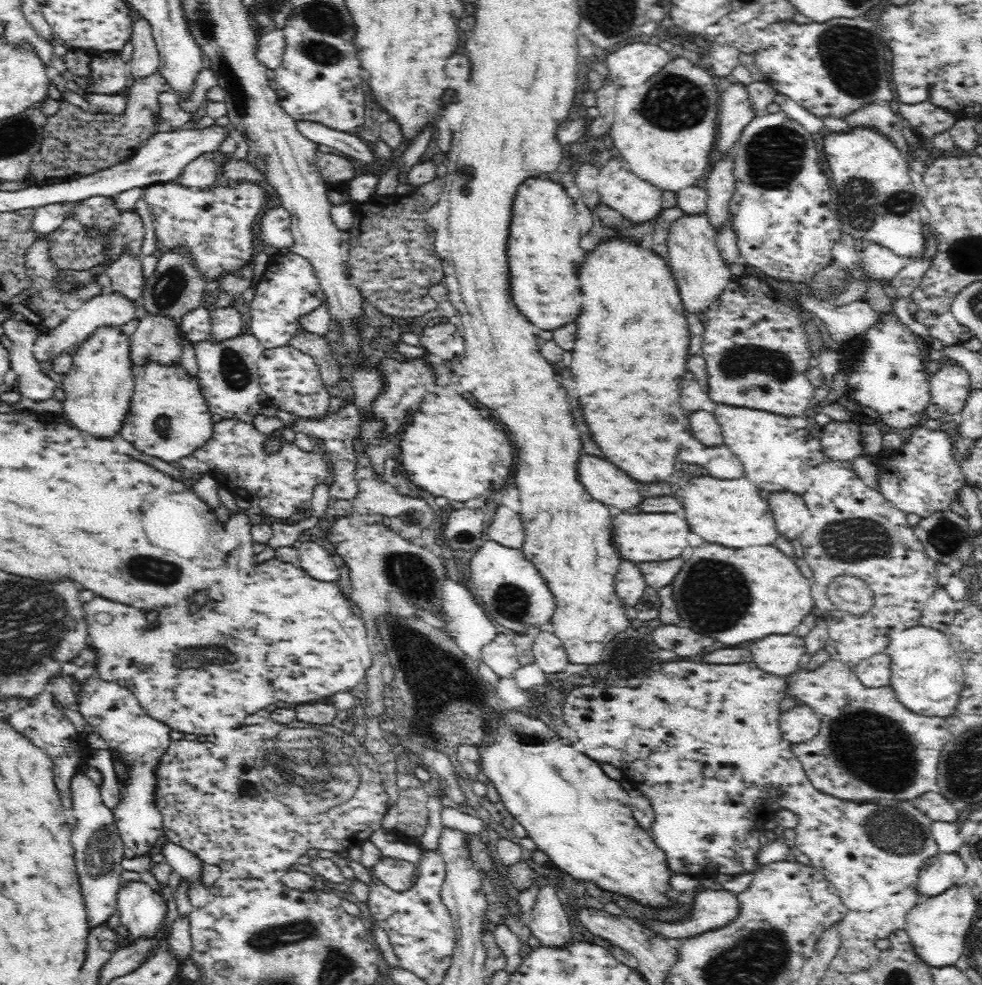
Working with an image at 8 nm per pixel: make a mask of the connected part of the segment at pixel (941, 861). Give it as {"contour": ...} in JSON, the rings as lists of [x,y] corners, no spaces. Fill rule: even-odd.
{"contour":[[[939,853],[925,858],[916,873],[914,892],[918,900],[942,894],[964,876],[966,867],[956,853]]]}

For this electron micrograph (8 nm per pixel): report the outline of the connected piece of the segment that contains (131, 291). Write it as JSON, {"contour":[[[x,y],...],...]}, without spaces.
{"contour":[[[122,256],[108,266],[103,274],[106,274],[110,280],[110,286],[106,288],[107,293],[121,296],[127,302],[138,300],[145,281],[142,276],[140,259]]]}

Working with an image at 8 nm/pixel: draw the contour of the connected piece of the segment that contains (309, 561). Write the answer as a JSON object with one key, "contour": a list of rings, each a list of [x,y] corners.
{"contour":[[[313,541],[297,543],[294,548],[297,550],[295,564],[302,572],[314,580],[333,583],[338,581],[338,567],[328,551]]]}

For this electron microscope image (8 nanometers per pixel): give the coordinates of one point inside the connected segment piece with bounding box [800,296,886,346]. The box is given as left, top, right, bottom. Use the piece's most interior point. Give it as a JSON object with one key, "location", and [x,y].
{"location":[847,323]}

